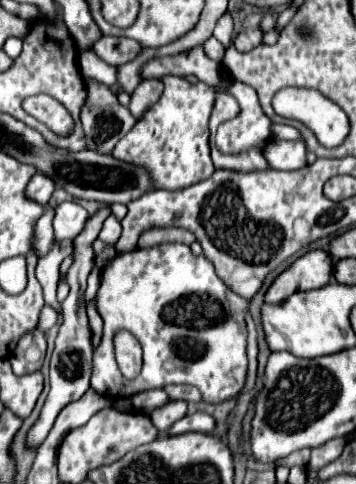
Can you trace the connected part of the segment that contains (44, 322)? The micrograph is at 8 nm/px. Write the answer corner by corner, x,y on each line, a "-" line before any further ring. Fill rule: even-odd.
45,305
41,310
37,326
43,332
47,332
56,324
57,318
58,313
52,307

